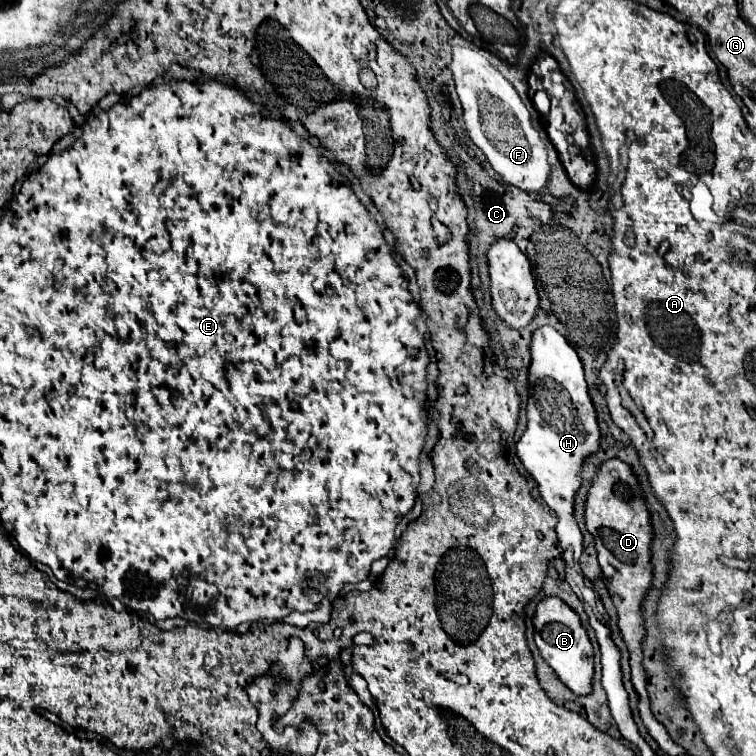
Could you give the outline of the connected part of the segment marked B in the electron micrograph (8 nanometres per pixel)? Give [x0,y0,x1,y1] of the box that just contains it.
[533,597,593,695]

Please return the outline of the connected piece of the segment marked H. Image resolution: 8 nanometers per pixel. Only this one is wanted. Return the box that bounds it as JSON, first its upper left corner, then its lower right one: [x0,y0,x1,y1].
[517,325,599,551]

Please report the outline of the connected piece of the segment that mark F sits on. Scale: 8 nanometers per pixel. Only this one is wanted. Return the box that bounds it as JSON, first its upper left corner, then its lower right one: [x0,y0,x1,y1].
[453,47,549,191]

